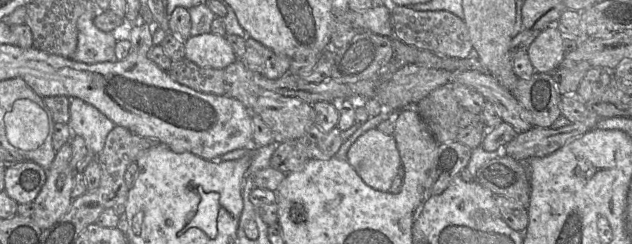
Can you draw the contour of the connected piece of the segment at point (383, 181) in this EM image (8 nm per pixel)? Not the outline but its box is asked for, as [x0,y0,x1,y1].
[346,129,401,192]

